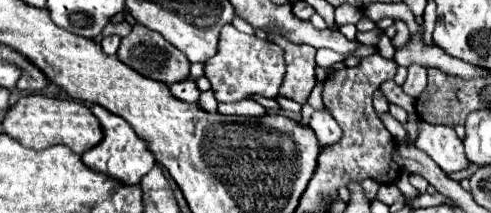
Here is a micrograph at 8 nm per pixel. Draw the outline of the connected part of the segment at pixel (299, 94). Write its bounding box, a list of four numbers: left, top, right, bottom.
[270,35,316,105]

